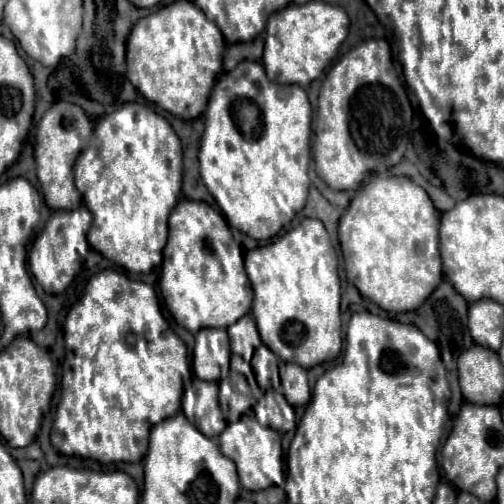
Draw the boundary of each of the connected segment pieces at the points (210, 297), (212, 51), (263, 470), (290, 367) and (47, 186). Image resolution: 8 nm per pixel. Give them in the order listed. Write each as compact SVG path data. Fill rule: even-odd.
M179 199L171 211L159 289L175 321L191 333L205 327L227 329L249 313L253 293L243 267L241 247L235 243L223 215L205 201Z
M175 1L167 7L161 7L157 13L139 19L131 29L127 41L127 79L141 91L147 101L169 111L181 121L191 121L199 117L207 107L213 83L222 72L223 49L225 39L219 27L209 21L205 13L191 1Z
M243 415L237 423L229 423L225 431L219 435L219 447L221 453L235 461L237 475L243 491L261 491L271 485L283 485L283 461L281 461L281 435L275 429L263 427L257 423L257 419Z
M279 361L279 373L281 373L281 385L283 385L285 399L293 407L305 405L309 401L309 397L311 397L307 371L301 365Z
M59 101L51 109L47 109L41 123L37 125L35 167L37 167L37 179L45 195L45 203L49 205L49 209L77 209L81 205L81 193L77 191L73 181L73 165L85 145L83 137L91 135L91 131L93 131L93 123L85 115L85 111L67 101ZM69 171L71 171L71 199L69 199Z

